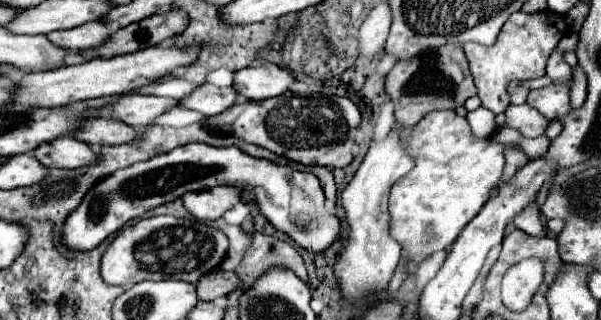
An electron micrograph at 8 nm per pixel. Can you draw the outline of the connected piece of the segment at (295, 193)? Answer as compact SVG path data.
M186 144L146 162L136 162L124 170L116 170L94 184L86 192L82 204L66 218L62 228L64 244L70 250L92 250L104 238L118 232L126 222L140 218L148 210L168 204L188 192L206 190L218 184L252 190L256 194L258 208L268 222L286 232L308 252L320 254L328 250L340 234L340 220L326 210L324 190L314 174L296 172L290 166L276 166L272 162L264 162L262 158L252 158L236 146L214 148L208 144Z

